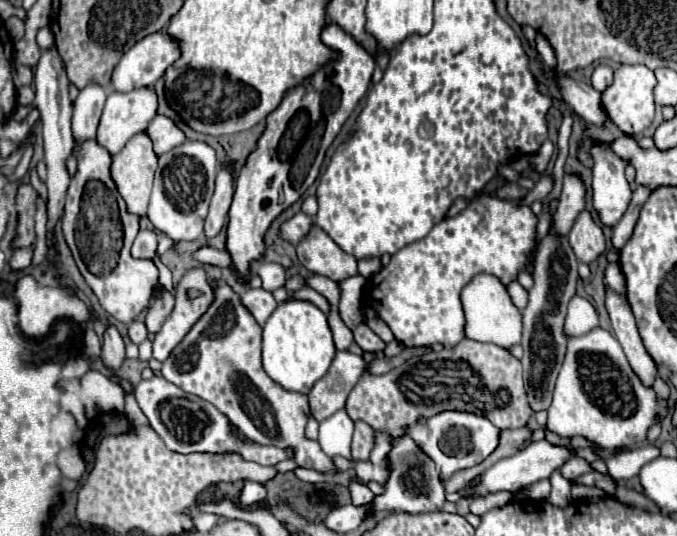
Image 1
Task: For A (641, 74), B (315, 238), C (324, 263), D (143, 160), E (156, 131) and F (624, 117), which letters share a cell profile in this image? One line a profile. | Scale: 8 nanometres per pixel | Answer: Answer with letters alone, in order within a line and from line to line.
A F
B C
D
E

